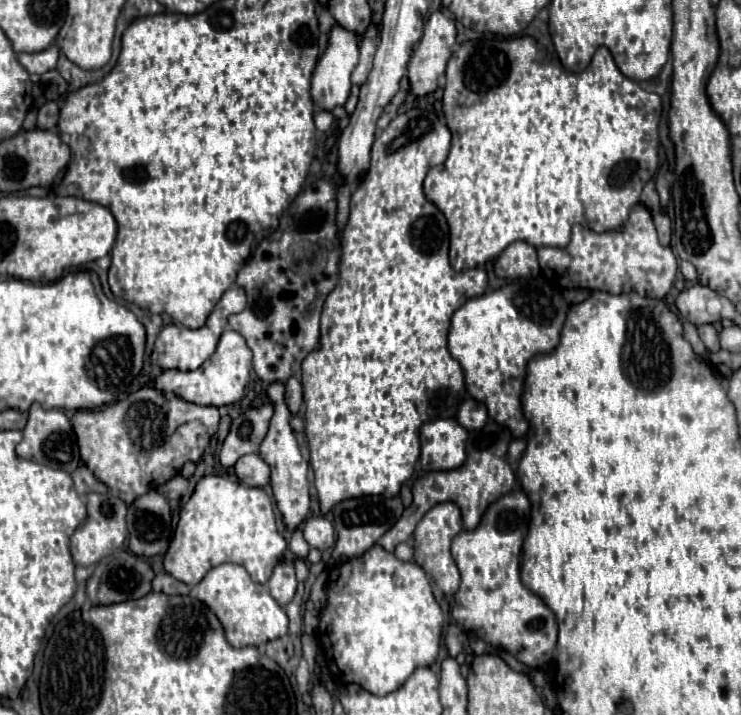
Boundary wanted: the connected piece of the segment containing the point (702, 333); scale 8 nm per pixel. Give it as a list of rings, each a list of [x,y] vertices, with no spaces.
[[[705,325],[705,327],[699,327],[697,329],[699,331],[699,337],[701,337],[701,341],[705,343],[705,347],[709,349],[709,351],[719,351],[719,333],[717,333],[717,329],[713,327],[713,325]]]

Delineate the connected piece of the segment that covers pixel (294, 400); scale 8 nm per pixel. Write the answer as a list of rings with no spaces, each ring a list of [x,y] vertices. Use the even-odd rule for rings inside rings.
[[[291,377],[287,383],[285,383],[285,403],[291,411],[291,415],[295,415],[301,407],[301,401],[303,401],[303,389],[301,389],[301,383]]]

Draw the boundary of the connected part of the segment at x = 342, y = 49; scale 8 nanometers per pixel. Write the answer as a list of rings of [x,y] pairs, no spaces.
[[[333,27],[329,33],[329,47],[325,51],[325,55],[319,59],[315,73],[313,73],[313,83],[311,83],[311,97],[315,101],[315,105],[323,107],[325,111],[335,109],[337,105],[345,105],[349,91],[351,91],[351,73],[357,65],[359,59],[359,43],[357,39],[353,39],[353,35],[349,35],[349,31],[345,31],[343,27]]]

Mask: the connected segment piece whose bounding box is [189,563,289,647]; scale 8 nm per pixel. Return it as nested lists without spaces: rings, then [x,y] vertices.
[[[223,563],[213,567],[189,593],[193,599],[205,603],[221,621],[225,629],[225,637],[233,647],[249,647],[273,641],[287,633],[287,615],[285,609],[269,595],[259,583],[253,583],[249,573],[235,563]]]

